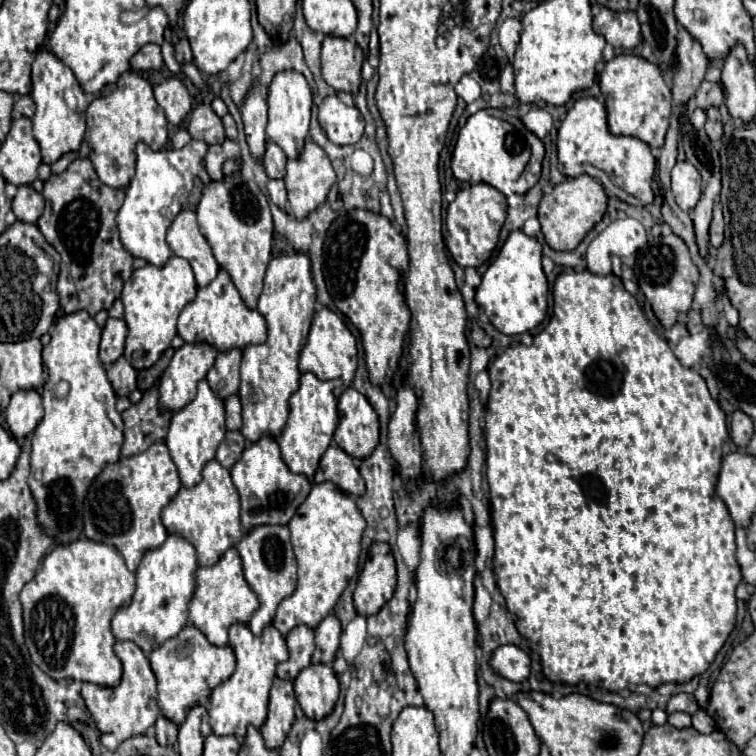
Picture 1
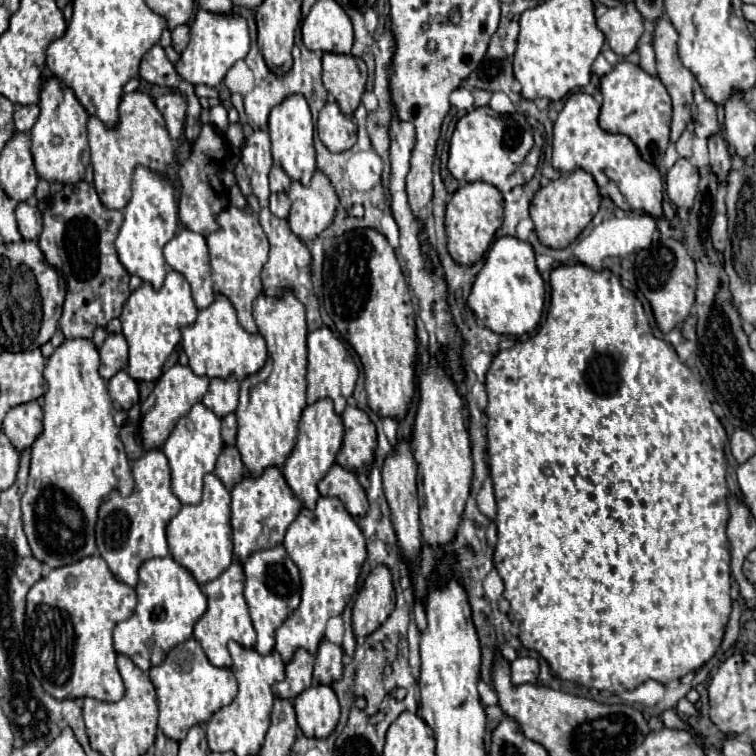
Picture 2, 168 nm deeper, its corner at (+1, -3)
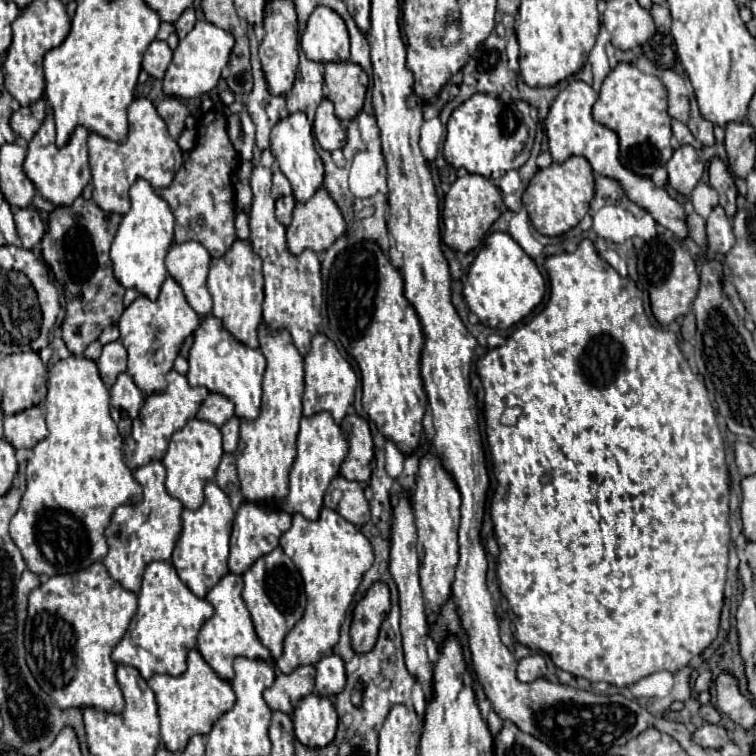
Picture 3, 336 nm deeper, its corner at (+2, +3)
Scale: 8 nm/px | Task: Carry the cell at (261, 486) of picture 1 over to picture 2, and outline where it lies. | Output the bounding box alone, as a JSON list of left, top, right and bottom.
[232,467,300,561]

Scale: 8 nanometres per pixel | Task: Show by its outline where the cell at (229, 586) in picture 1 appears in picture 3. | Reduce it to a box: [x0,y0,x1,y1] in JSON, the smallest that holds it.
[197,575,271,681]

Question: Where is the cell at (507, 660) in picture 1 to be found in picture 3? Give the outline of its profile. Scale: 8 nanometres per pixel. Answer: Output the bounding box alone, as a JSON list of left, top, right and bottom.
[517,653,547,683]

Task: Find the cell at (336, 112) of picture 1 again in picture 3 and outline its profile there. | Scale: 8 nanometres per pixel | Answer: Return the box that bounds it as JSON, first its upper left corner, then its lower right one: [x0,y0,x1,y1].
[313,99,345,151]

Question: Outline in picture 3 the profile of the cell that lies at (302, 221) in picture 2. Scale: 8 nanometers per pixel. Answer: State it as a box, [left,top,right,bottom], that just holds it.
[287,189,345,255]

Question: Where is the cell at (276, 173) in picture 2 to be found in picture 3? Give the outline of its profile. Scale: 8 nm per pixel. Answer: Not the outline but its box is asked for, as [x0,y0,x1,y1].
[273,171,291,199]

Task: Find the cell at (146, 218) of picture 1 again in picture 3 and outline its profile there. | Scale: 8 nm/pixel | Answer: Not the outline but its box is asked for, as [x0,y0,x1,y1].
[111,179,173,301]

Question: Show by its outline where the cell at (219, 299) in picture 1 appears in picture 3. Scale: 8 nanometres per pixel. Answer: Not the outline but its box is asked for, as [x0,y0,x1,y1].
[187,317,265,421]

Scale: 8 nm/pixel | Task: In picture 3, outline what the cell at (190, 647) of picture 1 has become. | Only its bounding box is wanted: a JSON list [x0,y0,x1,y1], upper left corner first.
[147,649,235,753]

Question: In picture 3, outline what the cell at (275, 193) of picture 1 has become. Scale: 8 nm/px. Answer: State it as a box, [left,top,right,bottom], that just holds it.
[277,195,295,227]

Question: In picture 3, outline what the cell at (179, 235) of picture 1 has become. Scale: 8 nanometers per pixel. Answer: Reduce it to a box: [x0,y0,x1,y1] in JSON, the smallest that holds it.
[165,241,211,317]

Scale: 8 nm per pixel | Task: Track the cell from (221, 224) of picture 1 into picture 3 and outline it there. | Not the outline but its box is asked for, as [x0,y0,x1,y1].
[207,241,263,349]

